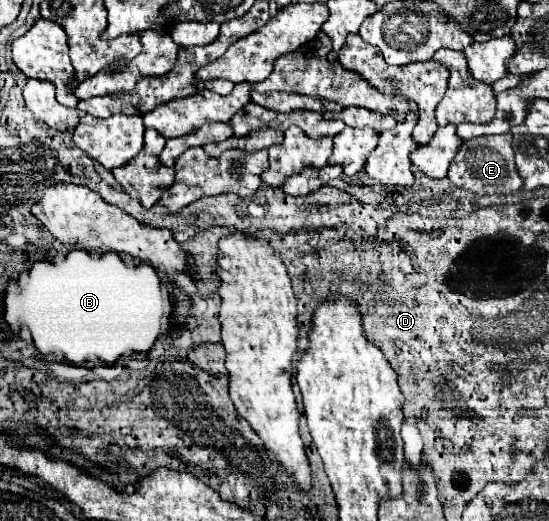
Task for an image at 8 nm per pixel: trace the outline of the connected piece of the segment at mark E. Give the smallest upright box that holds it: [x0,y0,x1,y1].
[448,134,522,196]

